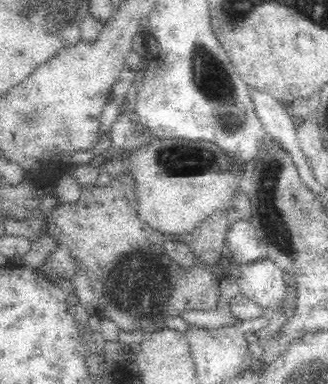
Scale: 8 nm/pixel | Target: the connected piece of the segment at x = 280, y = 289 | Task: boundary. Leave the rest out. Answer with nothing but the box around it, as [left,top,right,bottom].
[239,258,287,314]

